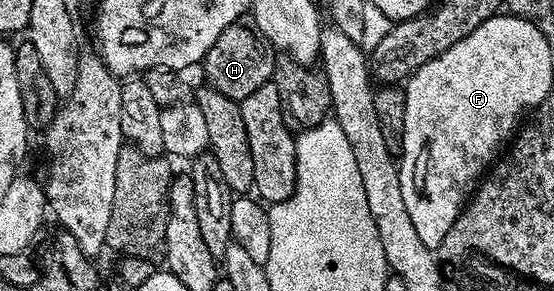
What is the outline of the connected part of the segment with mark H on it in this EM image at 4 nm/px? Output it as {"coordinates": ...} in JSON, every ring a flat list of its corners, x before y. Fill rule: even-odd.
{"coordinates":[[237,22,226,26,222,34,218,34,218,42,210,46,210,50,204,56,202,69,207,87,218,90,218,94,226,94,226,98,234,101,242,101,250,98,258,86,269,83,274,74,276,57,278,53,272,43,251,22]]}

